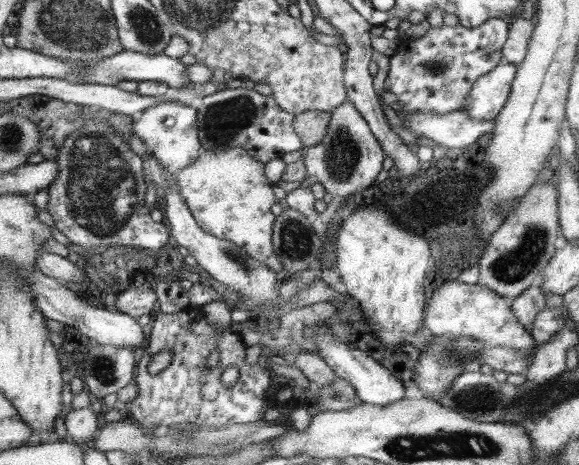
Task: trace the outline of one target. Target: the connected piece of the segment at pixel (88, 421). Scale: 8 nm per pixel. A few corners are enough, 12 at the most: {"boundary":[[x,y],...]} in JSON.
{"boundary":[[87,408],[70,409],[64,419],[68,438],[90,444],[102,424]]}

